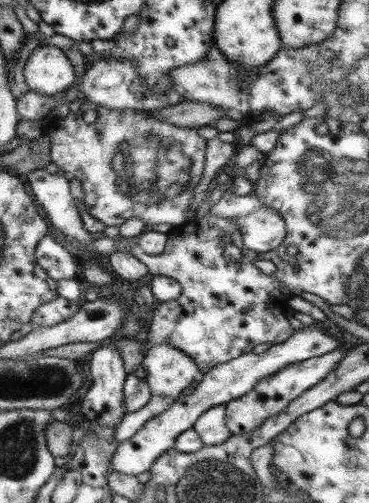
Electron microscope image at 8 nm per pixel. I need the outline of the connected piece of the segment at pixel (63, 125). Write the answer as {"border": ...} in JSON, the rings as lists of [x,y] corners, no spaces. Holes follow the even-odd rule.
{"border":[[[89,101],[84,102],[77,112],[68,112],[66,118],[63,120],[50,120],[50,124],[42,128],[43,133],[48,134],[51,137],[50,152],[48,152],[48,157],[50,157],[49,163],[54,163],[56,165],[59,173],[65,173],[73,175],[73,178],[81,183],[81,188],[83,191],[83,201],[81,207],[86,210],[96,221],[100,221],[104,227],[119,226],[125,219],[136,217],[140,218],[145,225],[148,224],[170,224],[171,226],[180,226],[185,223],[183,219],[190,213],[195,215],[194,211],[189,209],[189,201],[193,196],[193,189],[195,185],[200,181],[203,176],[203,167],[205,164],[205,149],[207,141],[198,136],[196,129],[188,127],[176,127],[175,125],[170,125],[165,121],[160,119],[152,119],[145,112],[136,109],[123,109],[122,111],[114,111],[113,109],[106,109],[105,107],[100,107],[99,105],[94,105]],[[85,111],[94,111],[96,113],[96,118],[92,123],[86,124],[82,120],[82,114]]]}

